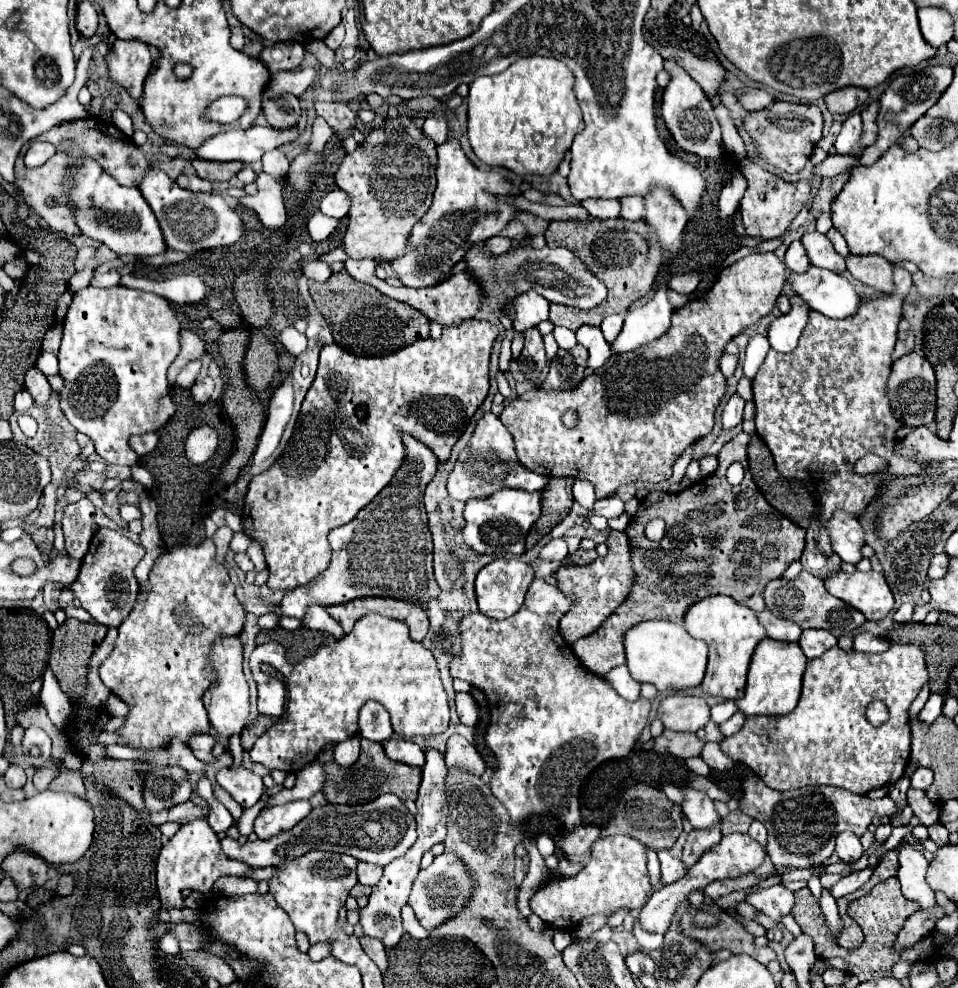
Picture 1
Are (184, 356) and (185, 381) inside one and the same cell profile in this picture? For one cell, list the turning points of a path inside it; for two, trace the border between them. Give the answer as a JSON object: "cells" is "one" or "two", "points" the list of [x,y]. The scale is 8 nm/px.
{"cells":"two","points":[[175,387],[175,382],[178,373],[180,373],[180,371],[185,367],[185,364],[188,364],[190,361],[193,360],[200,360]]}

